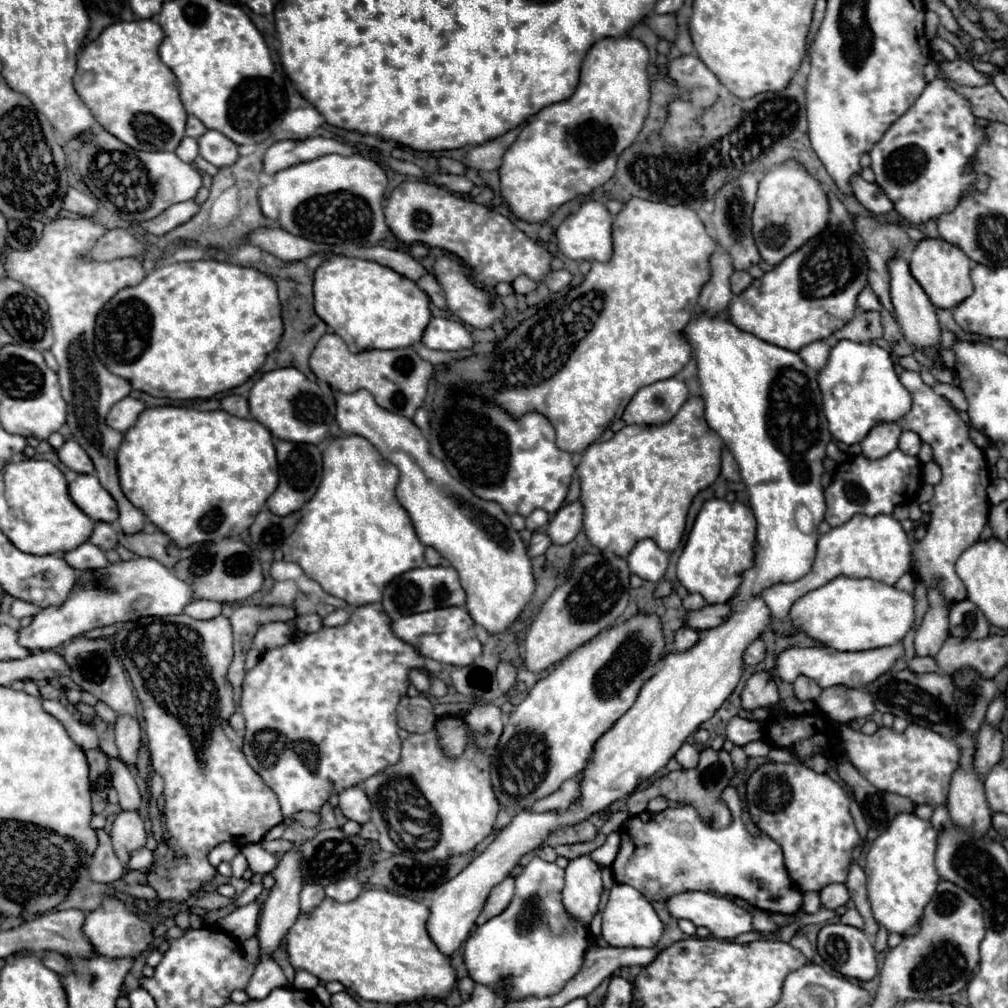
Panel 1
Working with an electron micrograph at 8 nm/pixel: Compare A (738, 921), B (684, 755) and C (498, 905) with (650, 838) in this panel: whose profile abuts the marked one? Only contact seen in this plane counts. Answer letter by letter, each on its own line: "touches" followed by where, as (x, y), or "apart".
A: touches (698, 891)
B: apart
C: apart

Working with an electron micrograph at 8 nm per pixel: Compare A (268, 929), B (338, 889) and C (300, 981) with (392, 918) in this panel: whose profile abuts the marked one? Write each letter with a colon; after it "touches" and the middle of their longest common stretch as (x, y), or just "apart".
A: touches (291, 927)
B: touches (347, 901)
C: touches (309, 973)

